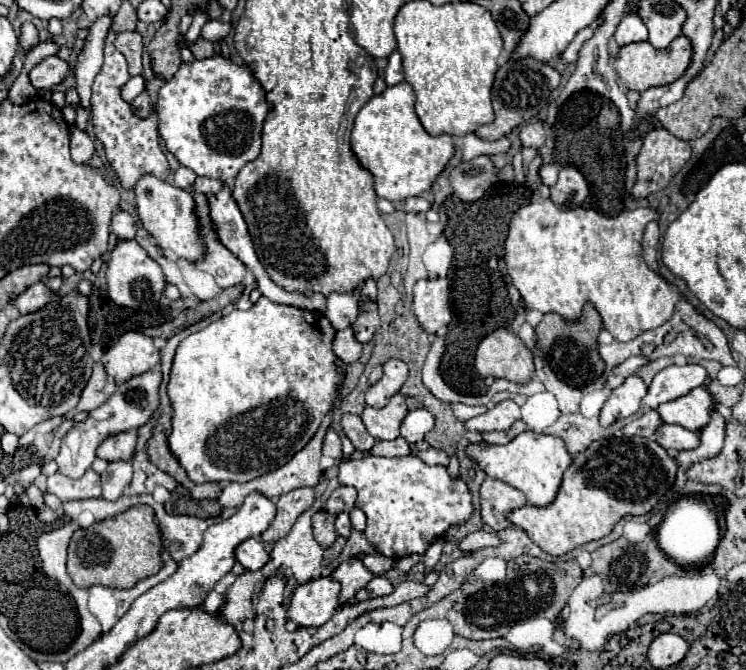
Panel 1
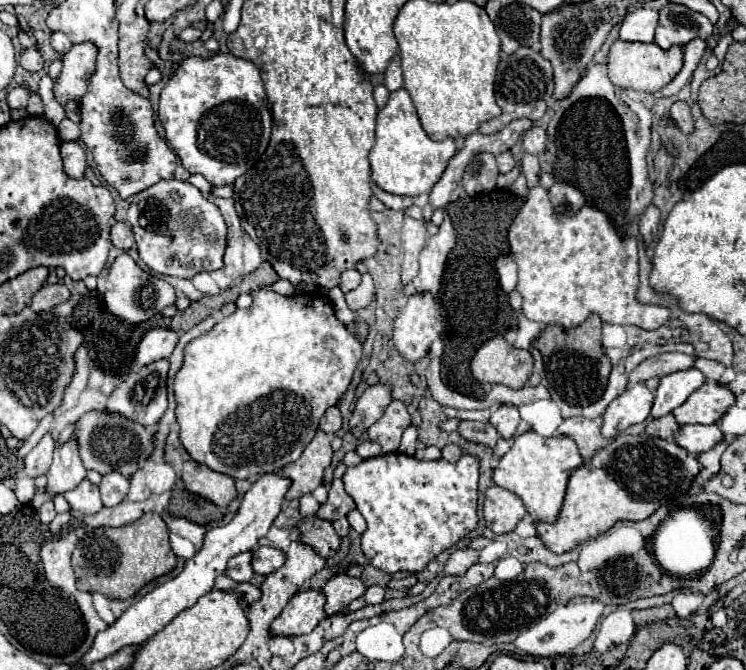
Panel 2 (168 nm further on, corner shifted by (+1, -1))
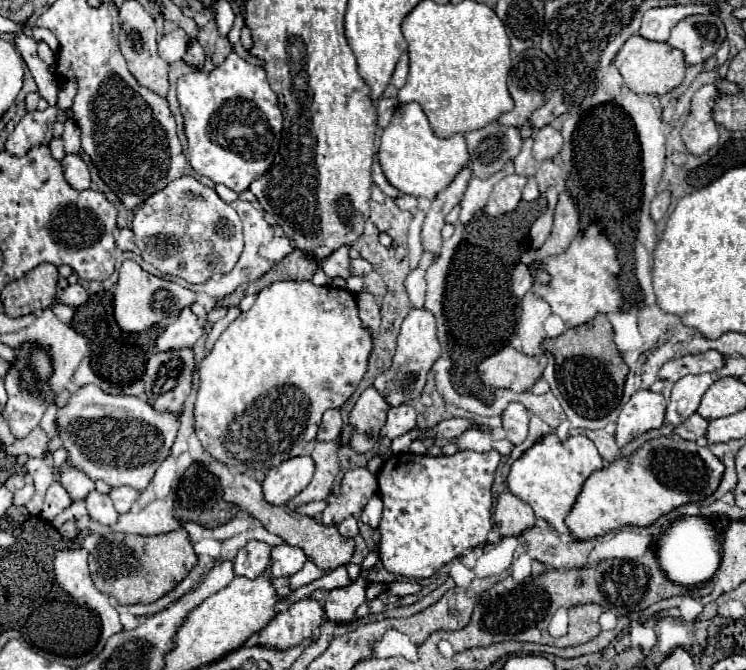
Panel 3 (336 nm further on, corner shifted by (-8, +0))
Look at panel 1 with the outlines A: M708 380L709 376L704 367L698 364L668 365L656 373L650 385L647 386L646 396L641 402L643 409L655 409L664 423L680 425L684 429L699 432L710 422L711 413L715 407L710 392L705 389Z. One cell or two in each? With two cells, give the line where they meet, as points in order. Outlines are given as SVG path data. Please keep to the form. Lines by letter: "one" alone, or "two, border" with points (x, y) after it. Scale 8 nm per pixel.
A: two, border (704, 386), (695, 386), (676, 398), (662, 402), (656, 409)

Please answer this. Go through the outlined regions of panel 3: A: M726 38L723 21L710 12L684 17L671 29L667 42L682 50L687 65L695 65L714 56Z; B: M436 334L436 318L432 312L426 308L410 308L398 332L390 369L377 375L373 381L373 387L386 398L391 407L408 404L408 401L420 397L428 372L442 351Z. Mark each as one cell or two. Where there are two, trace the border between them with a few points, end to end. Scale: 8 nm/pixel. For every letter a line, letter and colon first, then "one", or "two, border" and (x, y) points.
A: one
B: one

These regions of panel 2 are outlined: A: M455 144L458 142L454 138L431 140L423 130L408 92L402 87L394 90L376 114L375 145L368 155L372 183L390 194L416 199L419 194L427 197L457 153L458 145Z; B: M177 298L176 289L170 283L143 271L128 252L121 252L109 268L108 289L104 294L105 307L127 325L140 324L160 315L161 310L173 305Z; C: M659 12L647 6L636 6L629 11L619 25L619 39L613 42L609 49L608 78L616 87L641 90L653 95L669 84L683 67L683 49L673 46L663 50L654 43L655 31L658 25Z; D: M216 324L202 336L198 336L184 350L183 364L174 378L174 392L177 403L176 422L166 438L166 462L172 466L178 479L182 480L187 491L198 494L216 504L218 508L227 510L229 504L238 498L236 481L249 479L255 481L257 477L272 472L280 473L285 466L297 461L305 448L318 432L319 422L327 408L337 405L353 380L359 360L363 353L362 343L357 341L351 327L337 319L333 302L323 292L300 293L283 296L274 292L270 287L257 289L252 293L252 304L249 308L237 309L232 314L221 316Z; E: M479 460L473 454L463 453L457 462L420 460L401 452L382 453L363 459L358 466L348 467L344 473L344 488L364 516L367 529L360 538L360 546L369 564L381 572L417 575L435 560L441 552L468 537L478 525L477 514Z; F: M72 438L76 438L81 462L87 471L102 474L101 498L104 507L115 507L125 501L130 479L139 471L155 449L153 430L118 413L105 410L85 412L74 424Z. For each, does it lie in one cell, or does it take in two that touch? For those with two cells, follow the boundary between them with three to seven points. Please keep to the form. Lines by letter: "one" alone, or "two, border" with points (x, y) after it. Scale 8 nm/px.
A: one
B: one
C: two, border (619, 39), (636, 41), (653, 43)
D: two, border (177, 422), (178, 440), (189, 455), (210, 469), (226, 473), (235, 481)
E: one
F: two, border (102, 475), (115, 470), (129, 479)

